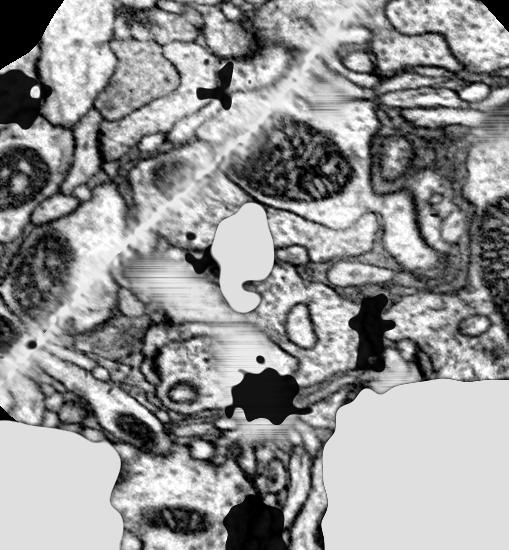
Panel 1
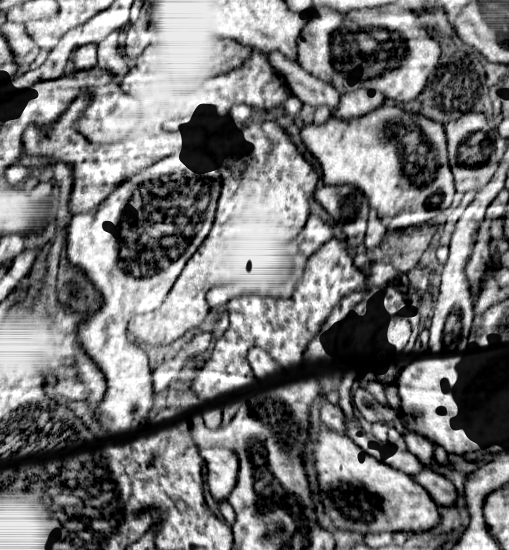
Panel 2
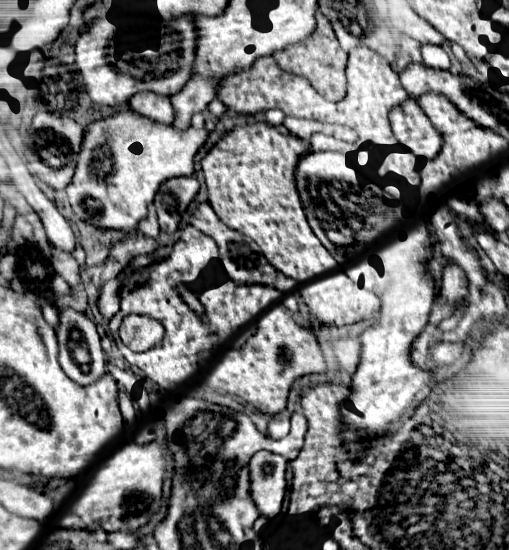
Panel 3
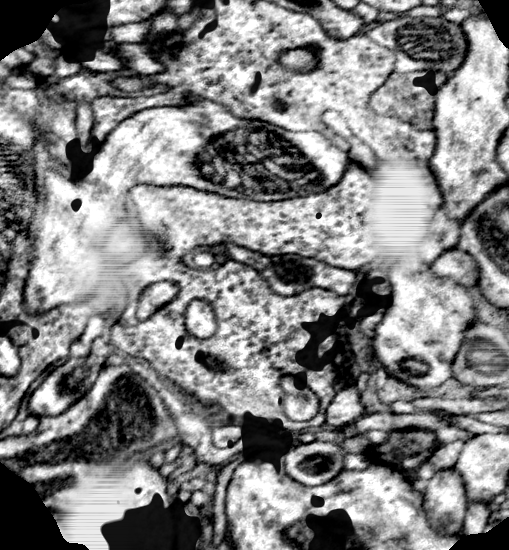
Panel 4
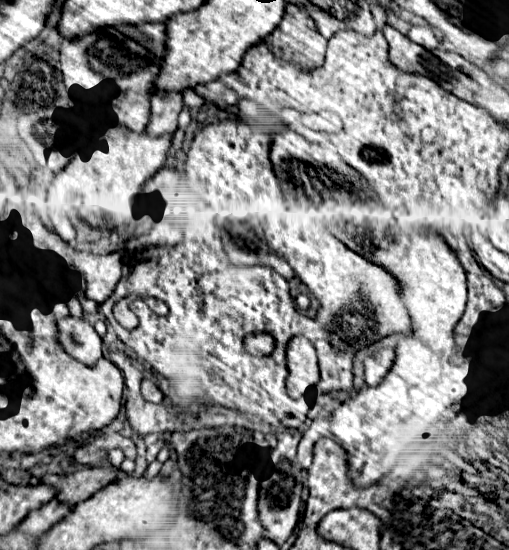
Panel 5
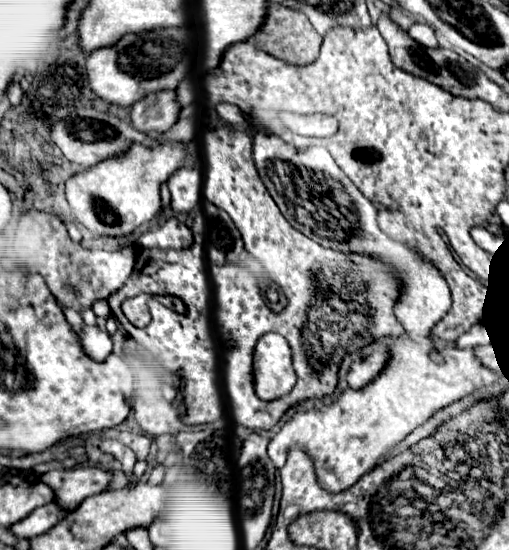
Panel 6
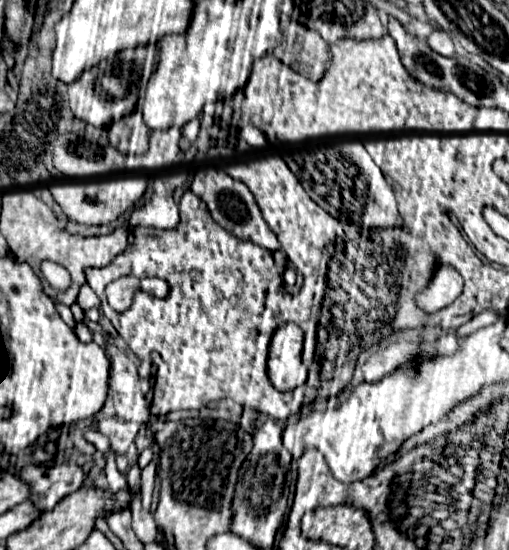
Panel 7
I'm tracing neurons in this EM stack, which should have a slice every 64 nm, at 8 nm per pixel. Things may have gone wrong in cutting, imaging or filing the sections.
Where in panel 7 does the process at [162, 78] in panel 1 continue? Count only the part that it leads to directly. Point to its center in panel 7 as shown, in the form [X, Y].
[297, 50]

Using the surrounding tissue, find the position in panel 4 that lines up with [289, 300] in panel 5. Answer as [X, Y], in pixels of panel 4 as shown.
[218, 268]

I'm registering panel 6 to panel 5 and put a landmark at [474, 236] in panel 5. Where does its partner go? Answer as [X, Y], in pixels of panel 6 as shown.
[453, 240]

